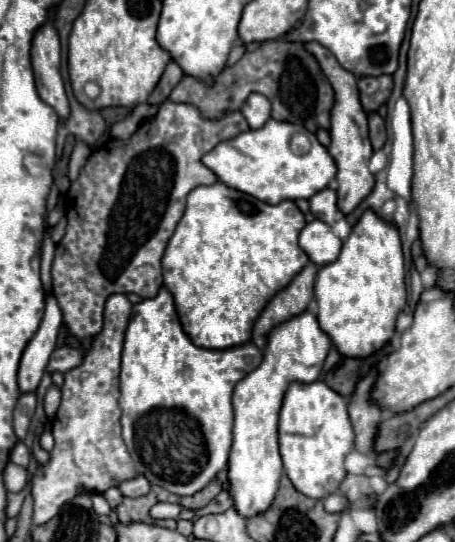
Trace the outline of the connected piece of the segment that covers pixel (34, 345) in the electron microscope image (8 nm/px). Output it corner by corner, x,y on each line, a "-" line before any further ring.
51,294
45,304
45,316
43,322
37,330
37,334
31,338
27,344
21,362
19,362
19,372
17,372
17,384
19,392
27,394
33,392
47,368
49,356
57,346
57,334
61,326
61,310
55,302
55,296

